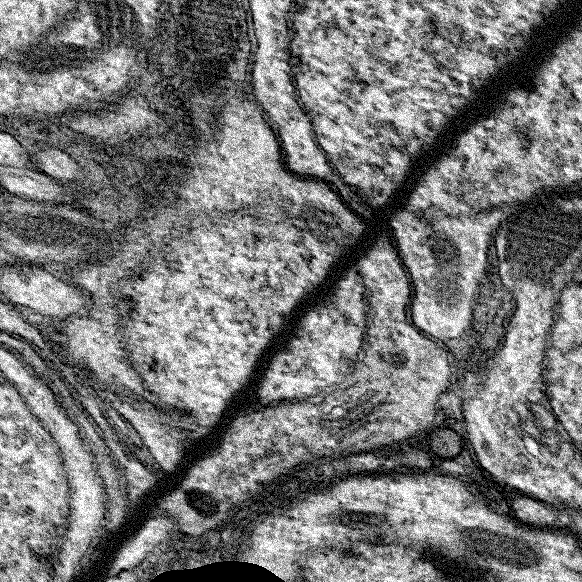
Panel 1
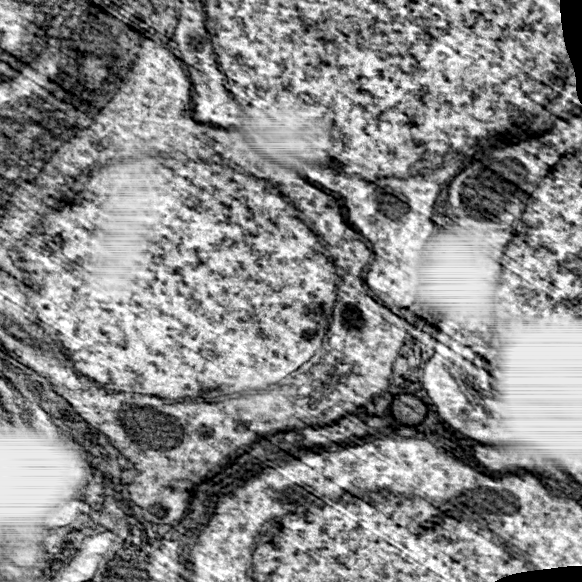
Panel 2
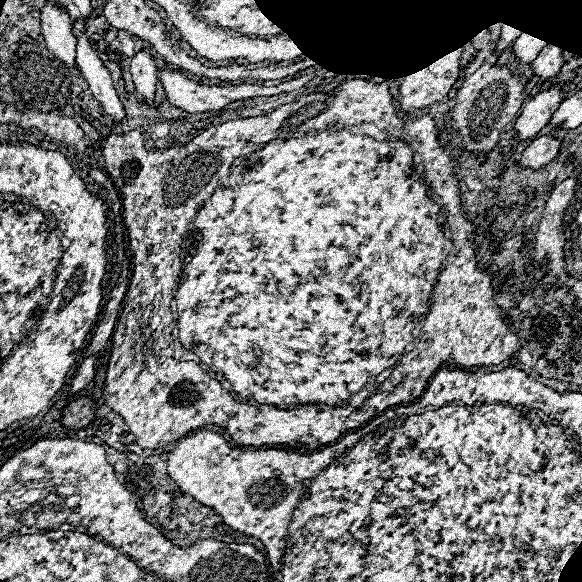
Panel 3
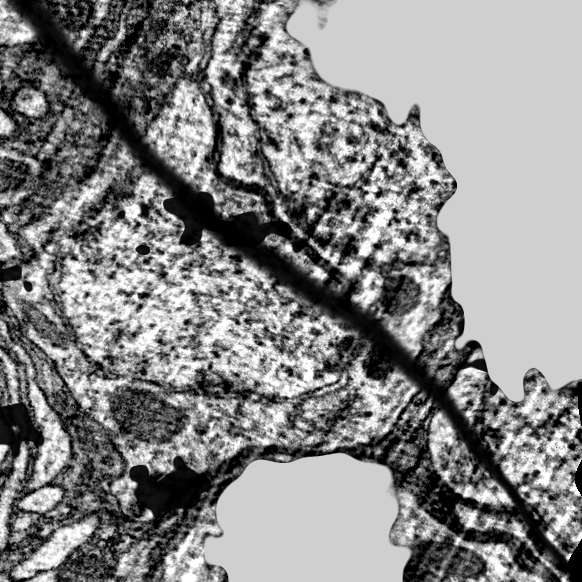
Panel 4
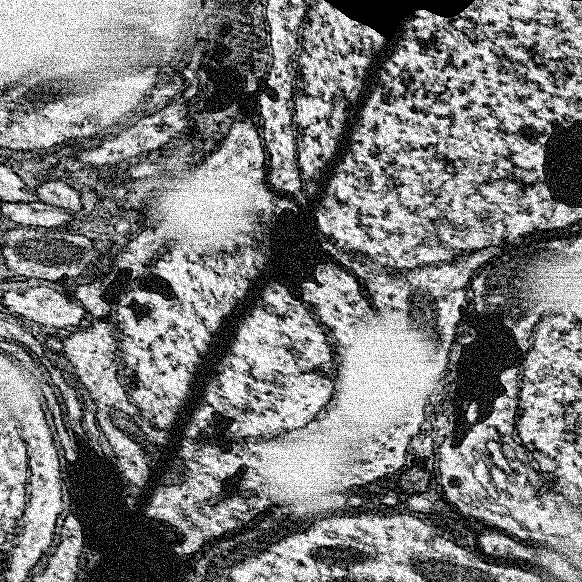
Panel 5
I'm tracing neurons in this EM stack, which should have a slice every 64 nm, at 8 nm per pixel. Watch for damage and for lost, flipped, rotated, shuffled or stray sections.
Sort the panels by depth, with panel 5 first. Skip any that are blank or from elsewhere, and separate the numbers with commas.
5, 1, 3, 4, 2

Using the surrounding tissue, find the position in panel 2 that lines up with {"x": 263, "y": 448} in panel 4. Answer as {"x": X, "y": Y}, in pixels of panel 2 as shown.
{"x": 271, "y": 436}

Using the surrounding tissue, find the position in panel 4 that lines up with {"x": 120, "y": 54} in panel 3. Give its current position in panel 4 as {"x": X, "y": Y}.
{"x": 38, "y": 528}

